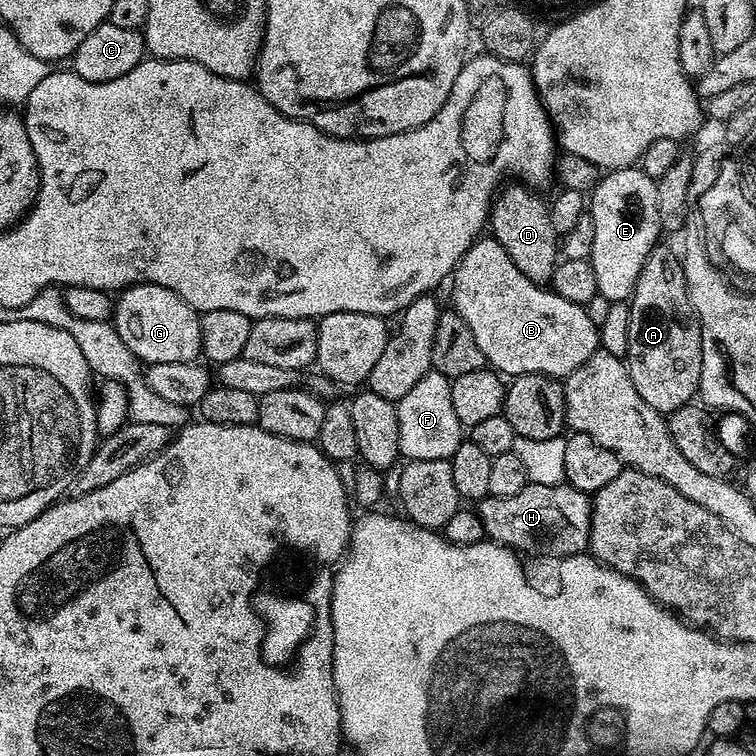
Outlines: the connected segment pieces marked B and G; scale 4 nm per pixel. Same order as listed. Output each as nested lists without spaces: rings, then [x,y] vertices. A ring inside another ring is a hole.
[[[481,238],[468,247],[450,277],[451,284],[451,307],[470,326],[485,361],[505,377],[542,374],[563,378],[600,348],[599,331],[584,305],[566,302],[551,287],[530,282],[494,239]]]
[[[133,284],[123,289],[114,300],[114,323],[118,338],[130,346],[145,364],[158,362],[193,363],[201,355],[201,313],[190,307],[174,290],[153,284]]]

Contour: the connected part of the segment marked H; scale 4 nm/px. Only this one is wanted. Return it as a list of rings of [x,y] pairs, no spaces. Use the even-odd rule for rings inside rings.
[[[567,482],[554,486],[528,483],[518,494],[510,494],[510,498],[488,496],[479,501],[478,511],[484,535],[491,543],[511,548],[525,557],[553,556],[553,561],[559,562],[589,551],[592,501],[589,493]]]

